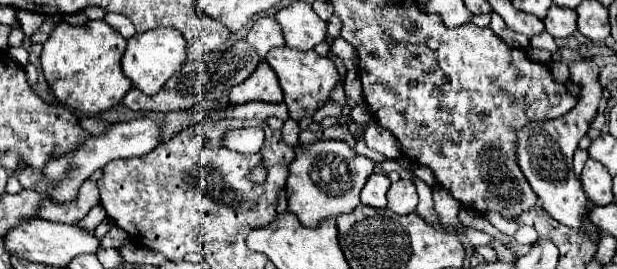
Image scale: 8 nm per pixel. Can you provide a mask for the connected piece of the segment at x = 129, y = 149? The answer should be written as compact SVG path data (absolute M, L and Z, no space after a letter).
M146 117L144 119L132 119L128 123L116 123L104 135L86 139L70 155L52 157L50 163L44 169L44 175L48 175L52 179L52 183L54 183L54 189L50 191L52 199L56 203L70 203L70 201L76 199L82 181L86 181L96 169L102 169L106 163L110 163L114 159L126 159L126 157L146 155L148 151L152 151L158 145L162 127L164 127L162 123L156 123L154 119L146 119Z

